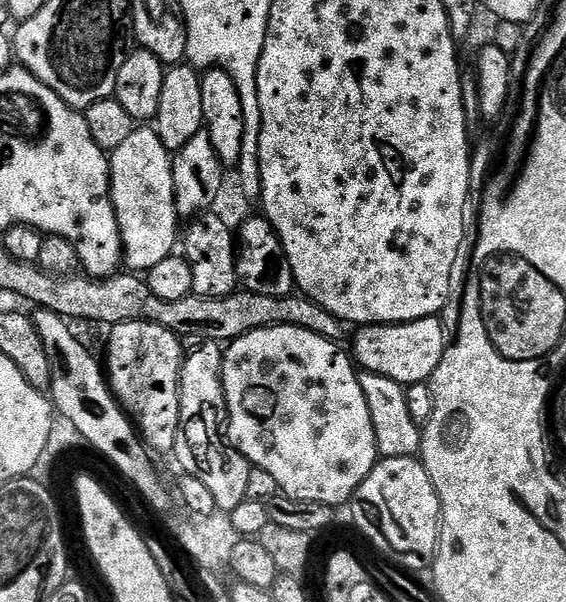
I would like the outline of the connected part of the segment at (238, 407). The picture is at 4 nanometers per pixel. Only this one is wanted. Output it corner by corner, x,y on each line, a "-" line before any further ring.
270,327
269,329
257,329
253,333
245,333
240,339
230,340
223,351
223,392
227,398
225,431
235,450
239,451
247,458
247,460
251,462
252,467
265,469
265,473
269,473
269,477
273,477
273,481
277,481
280,492
286,495
288,499
296,499
297,501
317,501
318,503
324,503
336,509
342,508
342,503
344,502
344,506
344,504
354,496
355,490
365,481
365,477
369,477
369,473
375,468
375,464
378,463
381,458
379,450
377,449
377,437
373,433
373,421
369,417
369,405
365,405
365,393
361,393
361,385
359,384
360,372
357,370
352,356
348,354
348,352
346,355
339,346
340,344
338,342
321,337
317,333
309,333
307,329
297,329
296,327

